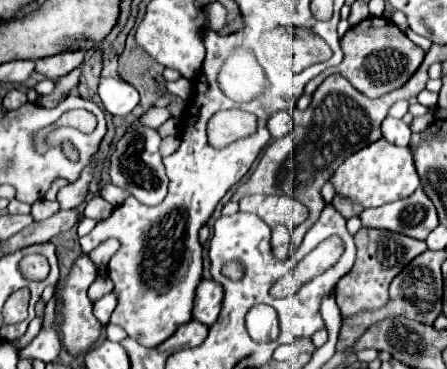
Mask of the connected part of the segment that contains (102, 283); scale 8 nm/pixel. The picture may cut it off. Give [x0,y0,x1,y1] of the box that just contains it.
[88,275,114,302]

